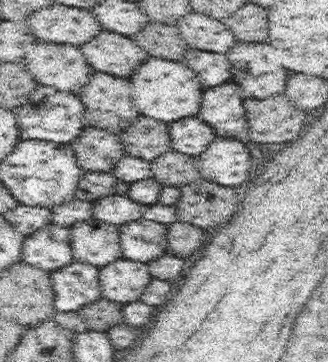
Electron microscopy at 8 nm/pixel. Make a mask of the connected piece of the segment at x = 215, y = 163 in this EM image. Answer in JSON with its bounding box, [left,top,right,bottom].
[200,140,254,187]

